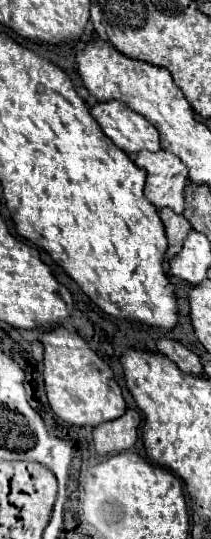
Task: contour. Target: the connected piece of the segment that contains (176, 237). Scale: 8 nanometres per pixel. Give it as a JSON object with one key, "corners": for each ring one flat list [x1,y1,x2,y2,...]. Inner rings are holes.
{"corners":[[159,209,159,215,161,215,161,221,165,225,165,231,167,231,167,239,169,239,169,249,167,249,167,259,173,259,175,253,179,253,183,249,183,241,185,237,189,235,189,231,193,229,191,223,183,217,183,215,177,215,173,213,173,209]]}

